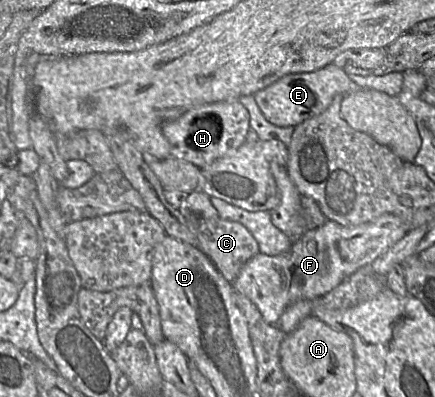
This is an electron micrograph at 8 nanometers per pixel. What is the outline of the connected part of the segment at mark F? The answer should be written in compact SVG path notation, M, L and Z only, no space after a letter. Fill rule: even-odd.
M383 214L372 221L357 226L344 226L335 221L310 227L292 243L287 253L270 255L258 253L247 261L232 282L234 288L247 297L258 309L268 324L277 324L288 306L301 299L314 300L335 288L344 278L366 264L372 263L410 230L401 218L394 214Z

